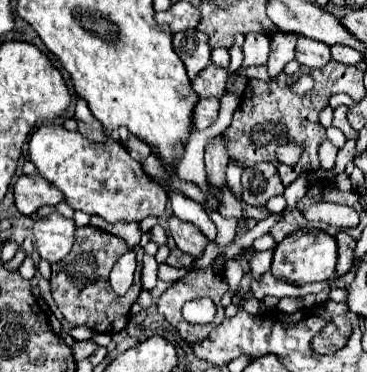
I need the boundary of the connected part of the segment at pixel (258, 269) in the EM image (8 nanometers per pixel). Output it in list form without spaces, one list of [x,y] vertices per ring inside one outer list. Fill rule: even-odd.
[[[273,250],[256,252],[249,262],[249,266],[255,280],[259,281],[263,273],[271,268],[273,260]]]

